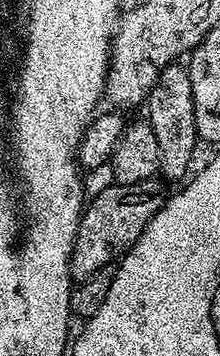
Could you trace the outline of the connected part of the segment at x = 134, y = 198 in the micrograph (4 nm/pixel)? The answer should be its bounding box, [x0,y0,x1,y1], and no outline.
[71,177,169,284]

